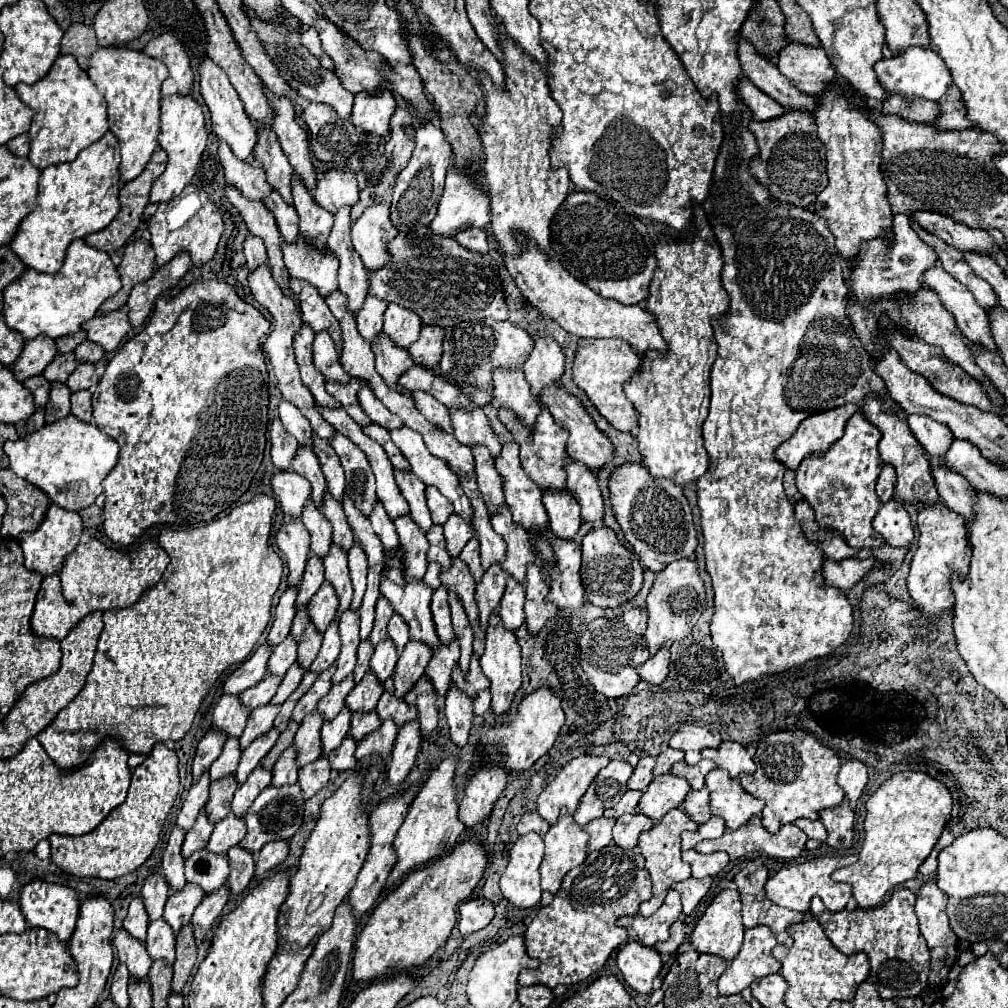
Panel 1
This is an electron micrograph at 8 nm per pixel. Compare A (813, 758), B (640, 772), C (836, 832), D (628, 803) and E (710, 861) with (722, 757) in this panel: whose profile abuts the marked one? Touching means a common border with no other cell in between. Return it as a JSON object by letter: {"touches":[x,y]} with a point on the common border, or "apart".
{"A":{"touches":[754,764]},"B":"apart","C":"apart","D":"apart","E":"apart"}

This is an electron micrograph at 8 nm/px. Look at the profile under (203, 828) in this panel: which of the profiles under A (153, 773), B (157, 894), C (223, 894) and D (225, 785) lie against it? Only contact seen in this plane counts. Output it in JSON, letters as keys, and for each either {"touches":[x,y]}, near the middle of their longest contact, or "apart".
{"A":"apart","B":"apart","C":"apart","D":{"touches":[208,817]}}

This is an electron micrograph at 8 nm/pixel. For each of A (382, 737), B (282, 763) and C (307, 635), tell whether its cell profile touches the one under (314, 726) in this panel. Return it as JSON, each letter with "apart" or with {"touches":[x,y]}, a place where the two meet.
{"A":"apart","B":{"touches":[296,755]},"C":"apart"}

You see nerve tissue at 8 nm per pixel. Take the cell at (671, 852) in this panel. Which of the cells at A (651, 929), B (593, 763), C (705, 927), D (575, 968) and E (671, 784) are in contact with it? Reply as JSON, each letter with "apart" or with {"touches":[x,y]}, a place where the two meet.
{"A":{"touches":[658,907]},"B":"apart","C":"apart","D":{"touches":[650,878]},"E":{"touches":[667,813]}}

